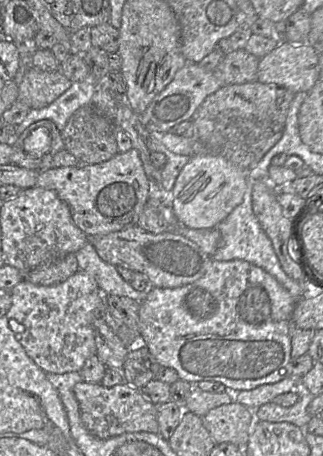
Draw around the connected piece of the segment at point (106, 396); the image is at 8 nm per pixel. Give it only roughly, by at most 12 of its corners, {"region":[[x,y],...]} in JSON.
{"region":[[78,382],[85,428],[100,439],[158,433],[157,406],[123,382]]}

